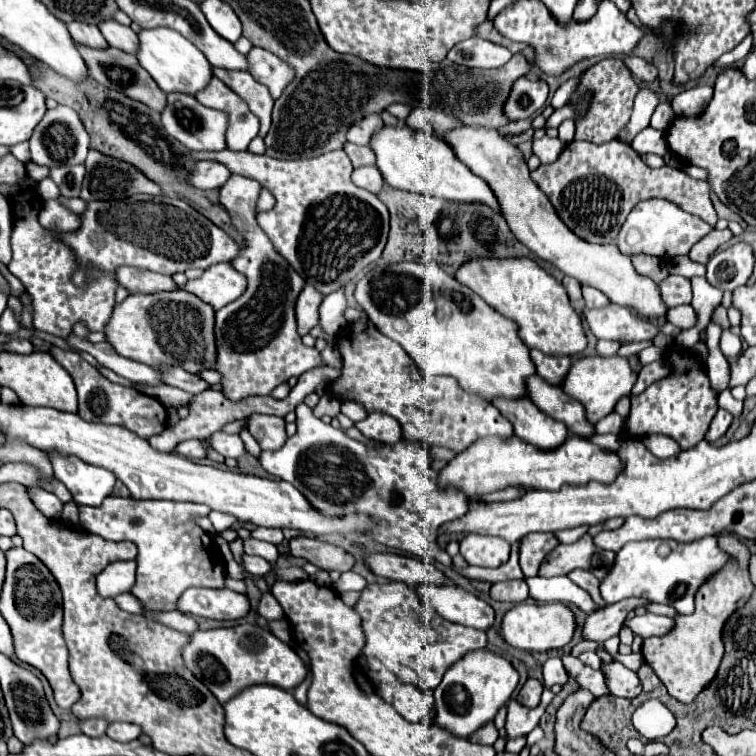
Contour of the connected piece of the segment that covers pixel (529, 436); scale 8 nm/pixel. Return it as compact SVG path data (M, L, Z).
M496 398L492 404L502 412L502 416L506 416L512 422L514 434L518 438L530 442L540 450L546 452L556 450L568 438L566 426L550 418L548 414L540 412L538 406L530 402L530 398L520 398L520 400Z

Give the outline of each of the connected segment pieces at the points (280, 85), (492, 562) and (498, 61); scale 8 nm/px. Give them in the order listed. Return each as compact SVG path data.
M254 46L248 52L250 58L250 74L262 82L264 86L270 88L272 98L280 98L280 94L286 90L286 86L292 82L294 78L294 70L280 58L276 58L272 52L262 50L258 46Z
M466 534L460 542L460 554L472 566L498 568L510 556L510 544L502 538L486 538L478 534Z
M468 38L464 42L458 42L448 52L450 62L458 62L470 68L498 68L504 66L510 58L512 58L510 50L482 38Z

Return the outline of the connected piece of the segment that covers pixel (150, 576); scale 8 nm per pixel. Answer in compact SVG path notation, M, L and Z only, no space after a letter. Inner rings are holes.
M110 496L102 506L78 506L80 524L106 540L130 540L138 546L136 584L132 594L144 602L144 610L170 610L186 588L224 588L226 566L212 538L196 524L196 518L208 516L210 508L194 502L150 500L130 502L124 498L110 508Z

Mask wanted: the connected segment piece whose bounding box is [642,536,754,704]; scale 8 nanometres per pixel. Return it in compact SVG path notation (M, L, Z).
M720 536L718 546L726 550L728 554L732 554L730 566L714 574L710 582L702 584L702 588L696 594L694 614L690 616L678 614L676 626L672 632L660 638L646 638L642 644L642 656L646 664L664 682L664 686L668 688L668 694L684 704L692 704L696 696L716 676L722 656L724 656L722 628L726 624L726 618L730 618L738 608L742 608L754 590L750 576L748 576L748 560L750 560L748 548L734 536Z

